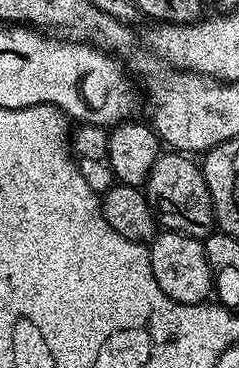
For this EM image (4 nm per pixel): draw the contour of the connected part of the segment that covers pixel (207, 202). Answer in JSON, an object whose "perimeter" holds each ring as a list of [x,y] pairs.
{"perimeter":[[[187,153],[160,154],[147,178],[145,194],[160,228],[202,241],[216,230],[217,224],[202,166],[191,159]]]}

